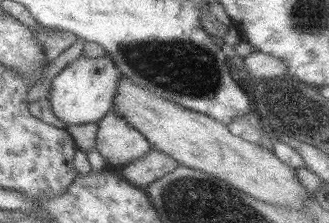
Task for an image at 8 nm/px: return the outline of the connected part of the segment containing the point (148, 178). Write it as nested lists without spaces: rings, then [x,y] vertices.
[[[152,148],[144,157],[124,166],[122,175],[134,185],[147,189],[179,165],[172,156]]]

